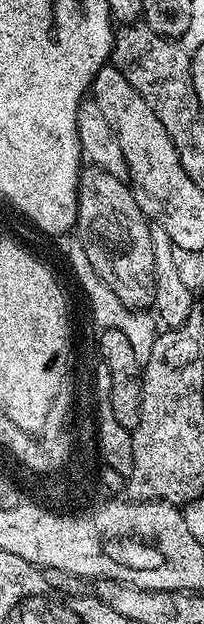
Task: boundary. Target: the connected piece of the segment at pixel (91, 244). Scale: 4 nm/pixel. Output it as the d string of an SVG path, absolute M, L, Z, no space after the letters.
M92 164L82 169L77 185L75 234L81 237L79 245L91 260L91 268L130 310L145 310L153 305L155 252L151 252L150 225L126 179L111 176L111 172Z

